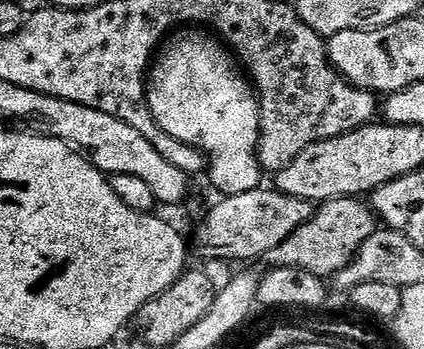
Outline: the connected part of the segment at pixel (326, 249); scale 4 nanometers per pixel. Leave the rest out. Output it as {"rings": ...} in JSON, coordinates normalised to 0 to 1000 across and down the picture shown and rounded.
{"rings":[[[800,564],[762,579],[738,607],[736,622],[693,673],[684,673],[637,731],[637,748],[651,765],[693,765],[731,777],[741,788],[774,799],[802,782],[840,739],[861,699],[877,688],[889,665],[892,622],[873,596],[866,573],[844,564]]]}

